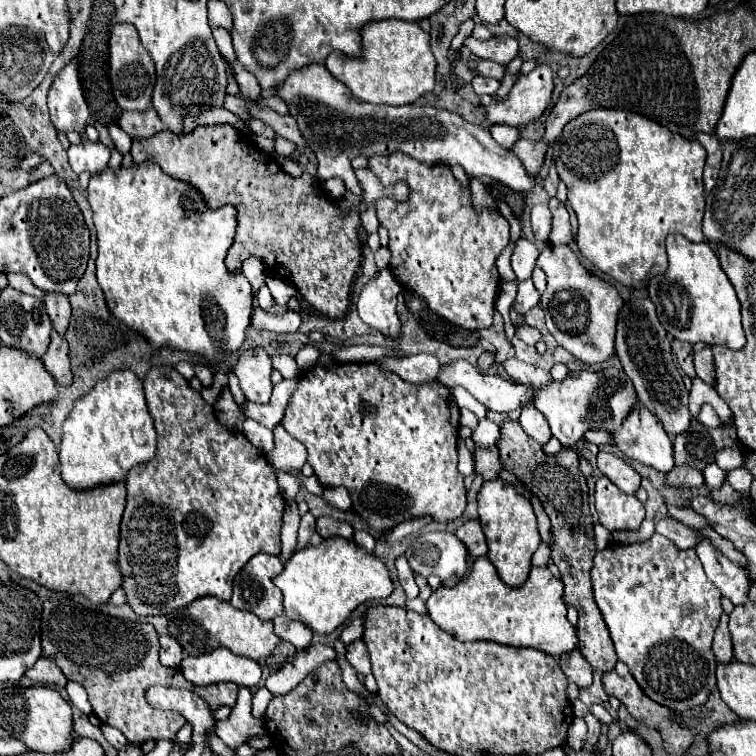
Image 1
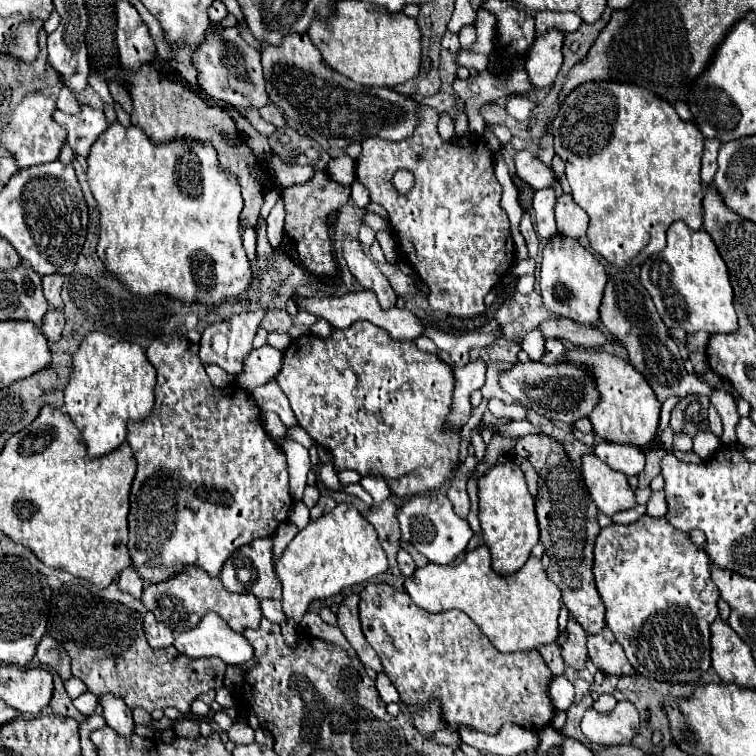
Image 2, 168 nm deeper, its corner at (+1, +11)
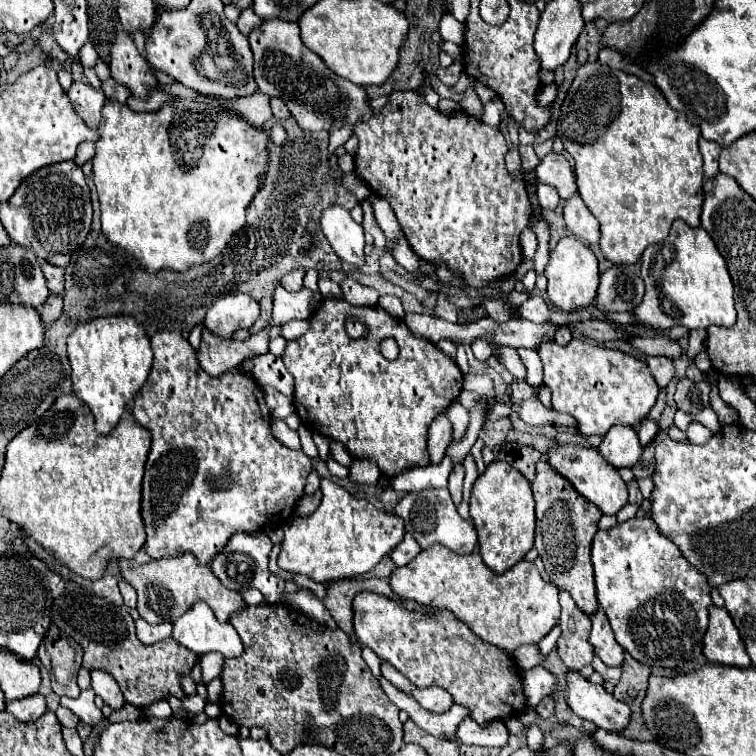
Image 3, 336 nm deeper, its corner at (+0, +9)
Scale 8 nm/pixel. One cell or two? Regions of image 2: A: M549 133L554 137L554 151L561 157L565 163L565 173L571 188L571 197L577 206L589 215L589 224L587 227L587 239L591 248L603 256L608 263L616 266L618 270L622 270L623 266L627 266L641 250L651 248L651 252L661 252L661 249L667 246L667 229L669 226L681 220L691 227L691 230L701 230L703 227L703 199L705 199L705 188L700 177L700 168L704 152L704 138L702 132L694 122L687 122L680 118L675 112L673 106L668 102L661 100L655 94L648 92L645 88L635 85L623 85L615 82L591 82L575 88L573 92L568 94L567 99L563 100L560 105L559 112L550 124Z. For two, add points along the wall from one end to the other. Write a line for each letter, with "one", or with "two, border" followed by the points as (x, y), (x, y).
A: one

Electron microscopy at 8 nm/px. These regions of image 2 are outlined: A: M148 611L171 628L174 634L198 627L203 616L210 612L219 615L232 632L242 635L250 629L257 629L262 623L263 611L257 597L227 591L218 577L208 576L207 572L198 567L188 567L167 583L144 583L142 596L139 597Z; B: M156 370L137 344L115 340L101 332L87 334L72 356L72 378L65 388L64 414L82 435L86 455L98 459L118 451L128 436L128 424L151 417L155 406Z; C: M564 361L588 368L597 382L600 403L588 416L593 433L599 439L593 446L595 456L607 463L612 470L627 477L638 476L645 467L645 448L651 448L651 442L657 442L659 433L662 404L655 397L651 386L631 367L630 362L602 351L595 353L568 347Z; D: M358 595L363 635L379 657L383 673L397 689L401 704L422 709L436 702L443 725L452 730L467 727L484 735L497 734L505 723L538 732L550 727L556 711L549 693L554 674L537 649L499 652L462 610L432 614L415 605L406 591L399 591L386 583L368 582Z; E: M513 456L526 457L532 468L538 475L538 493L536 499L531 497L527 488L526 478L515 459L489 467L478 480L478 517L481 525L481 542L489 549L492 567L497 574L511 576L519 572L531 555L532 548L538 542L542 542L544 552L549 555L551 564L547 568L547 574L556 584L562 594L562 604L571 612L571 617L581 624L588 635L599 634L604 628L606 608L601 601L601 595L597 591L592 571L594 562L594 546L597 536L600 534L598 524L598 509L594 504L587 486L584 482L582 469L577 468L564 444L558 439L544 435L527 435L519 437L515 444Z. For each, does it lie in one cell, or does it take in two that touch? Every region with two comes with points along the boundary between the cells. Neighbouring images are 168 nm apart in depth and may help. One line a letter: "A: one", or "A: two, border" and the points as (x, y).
A: one
B: one
C: two, border (599, 440), (631, 443), (644, 448)
D: one
E: two, border (535, 499), (534, 508), (540, 540)

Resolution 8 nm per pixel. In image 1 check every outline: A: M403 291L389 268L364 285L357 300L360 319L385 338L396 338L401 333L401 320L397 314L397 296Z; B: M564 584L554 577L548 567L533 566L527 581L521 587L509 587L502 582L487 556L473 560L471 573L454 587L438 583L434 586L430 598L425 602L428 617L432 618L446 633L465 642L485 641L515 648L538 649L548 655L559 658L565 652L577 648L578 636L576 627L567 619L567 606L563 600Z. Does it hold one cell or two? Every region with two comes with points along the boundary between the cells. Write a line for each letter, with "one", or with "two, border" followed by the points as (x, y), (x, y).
A: one
B: one

